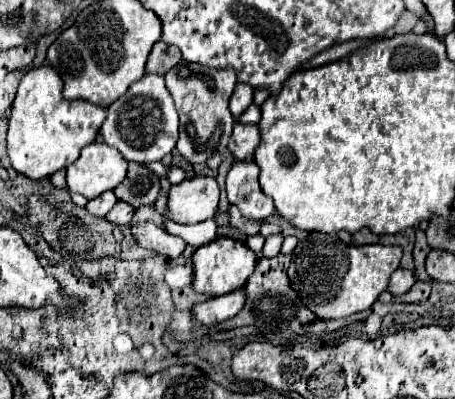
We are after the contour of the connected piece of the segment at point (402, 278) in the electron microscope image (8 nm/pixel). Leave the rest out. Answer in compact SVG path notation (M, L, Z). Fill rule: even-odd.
M399 268L393 272L391 276L391 282L389 282L389 292L393 296L401 296L405 294L407 290L411 290L411 286L415 284L415 274L411 270L405 270L405 268Z

